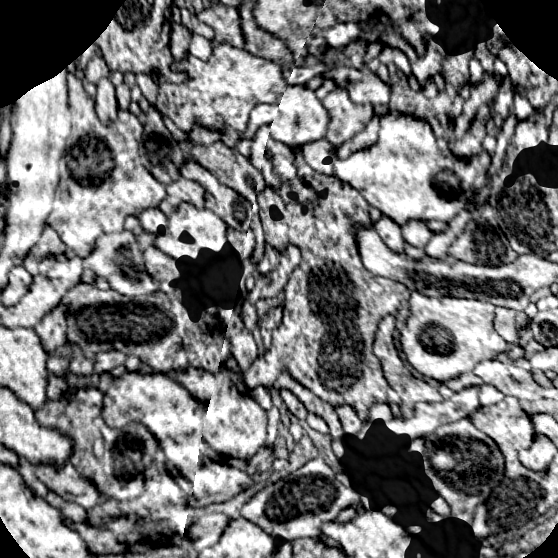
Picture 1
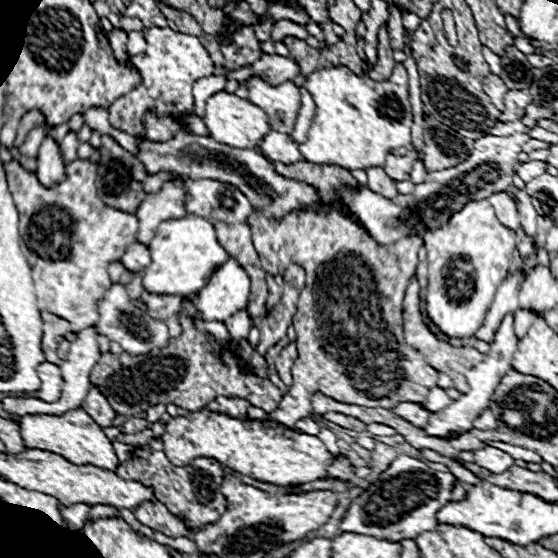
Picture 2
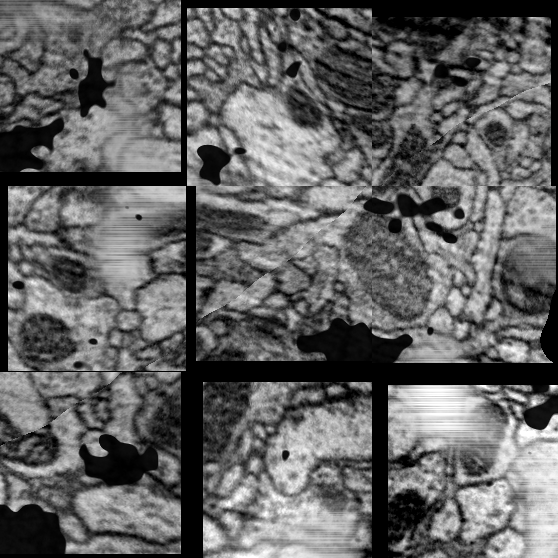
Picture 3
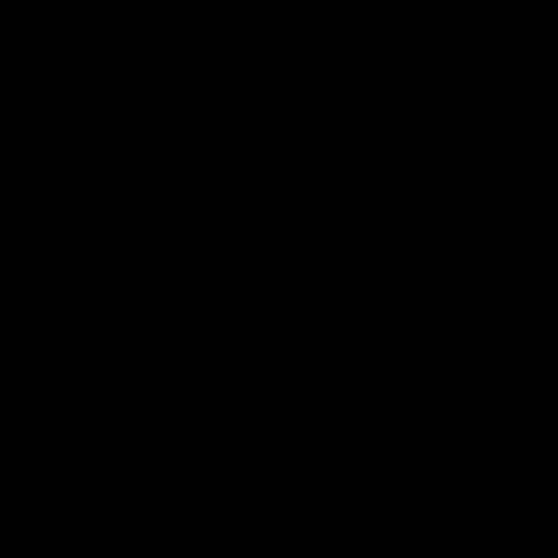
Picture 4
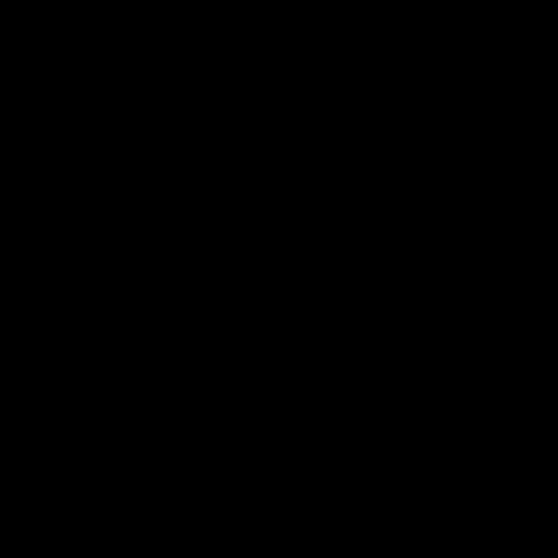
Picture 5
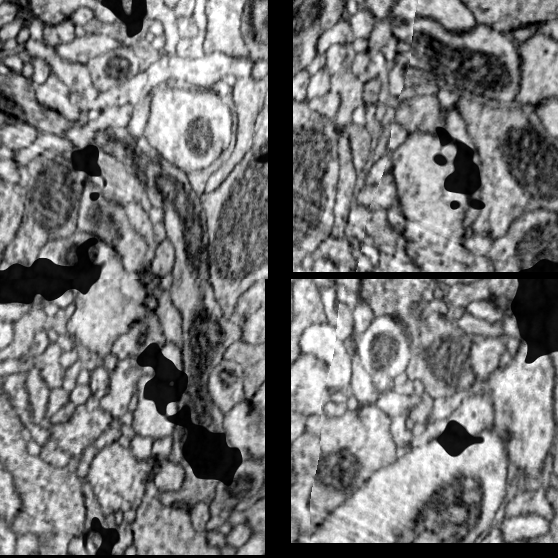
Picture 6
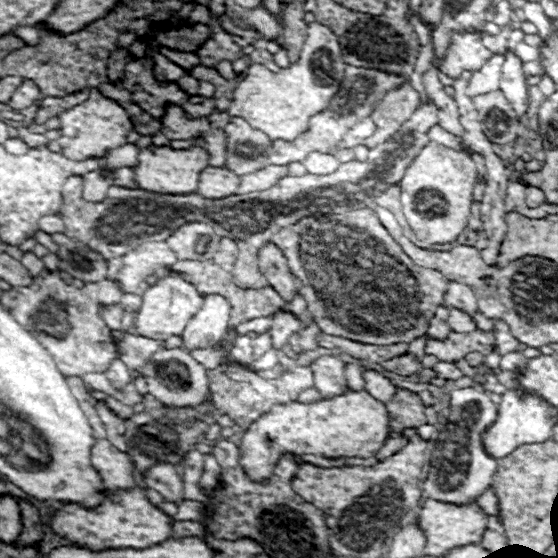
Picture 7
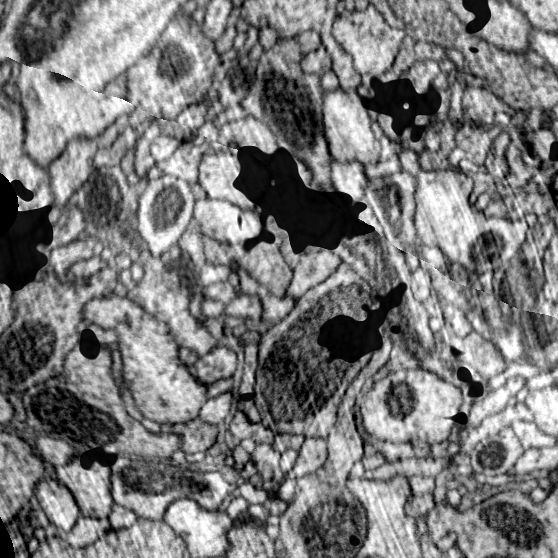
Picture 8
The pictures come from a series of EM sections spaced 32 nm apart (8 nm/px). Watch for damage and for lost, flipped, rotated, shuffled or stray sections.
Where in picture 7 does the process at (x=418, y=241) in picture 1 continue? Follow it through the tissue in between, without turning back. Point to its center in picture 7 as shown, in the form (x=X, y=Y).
(x=361, y=131)

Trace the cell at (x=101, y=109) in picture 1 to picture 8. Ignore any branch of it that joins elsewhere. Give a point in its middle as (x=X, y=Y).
(x=214, y=25)

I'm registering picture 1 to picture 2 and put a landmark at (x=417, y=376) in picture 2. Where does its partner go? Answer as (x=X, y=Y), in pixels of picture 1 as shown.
(x=370, y=382)

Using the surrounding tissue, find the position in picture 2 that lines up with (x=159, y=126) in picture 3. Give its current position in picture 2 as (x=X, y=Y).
(x=243, y=88)

